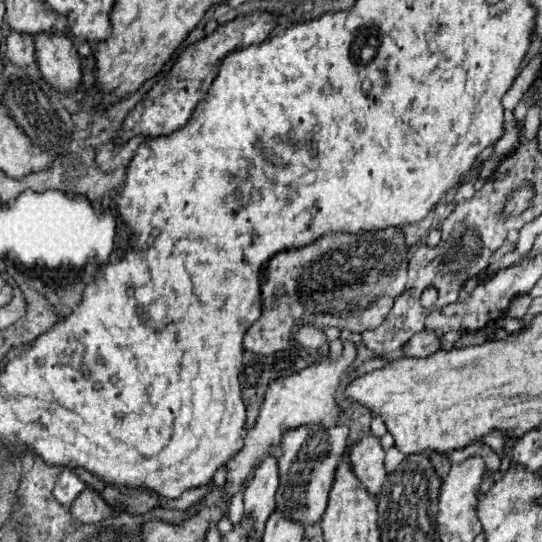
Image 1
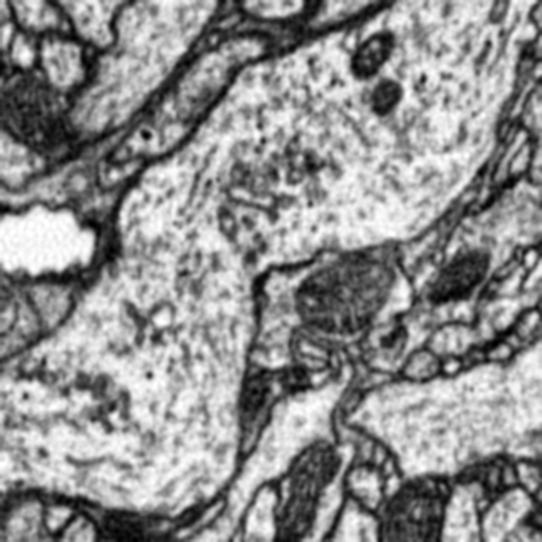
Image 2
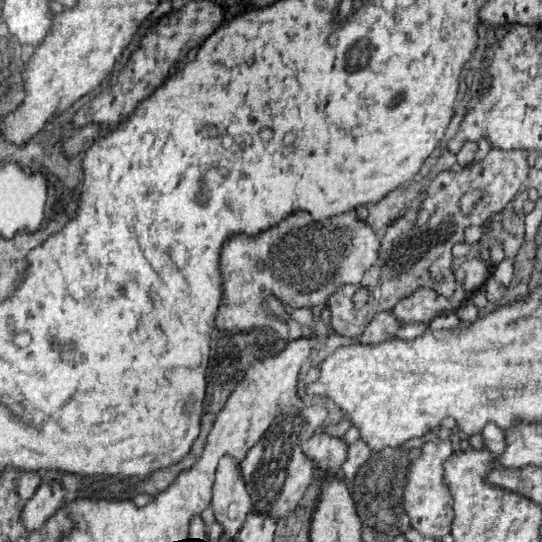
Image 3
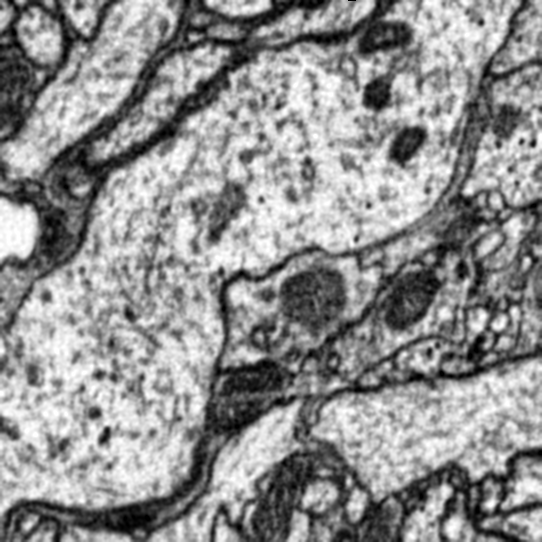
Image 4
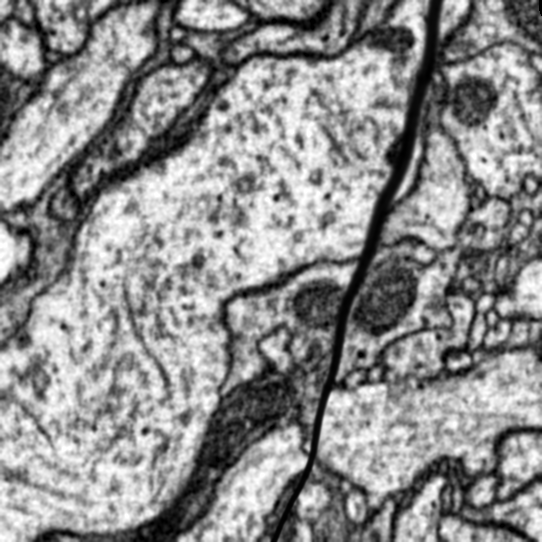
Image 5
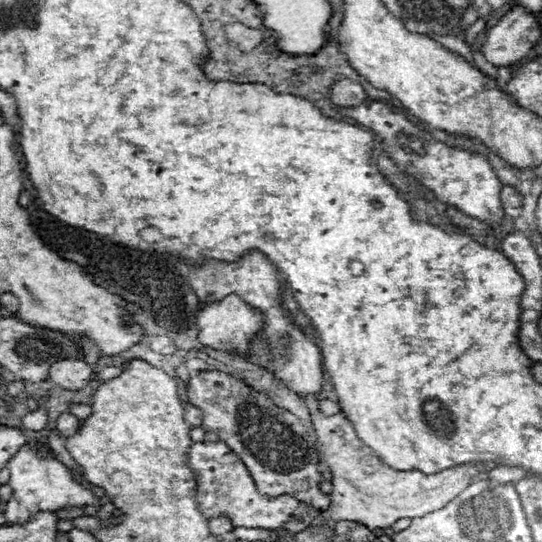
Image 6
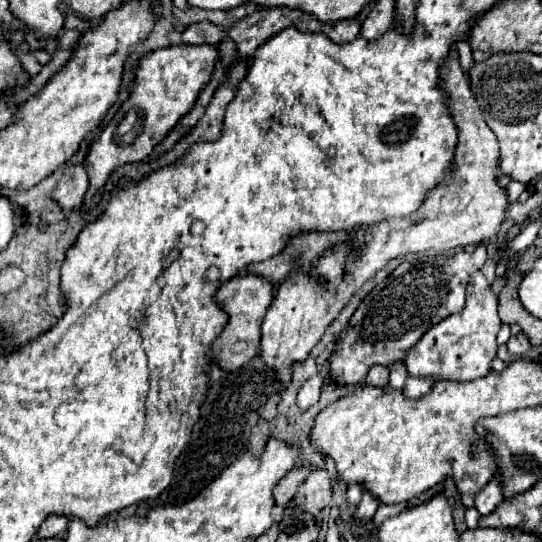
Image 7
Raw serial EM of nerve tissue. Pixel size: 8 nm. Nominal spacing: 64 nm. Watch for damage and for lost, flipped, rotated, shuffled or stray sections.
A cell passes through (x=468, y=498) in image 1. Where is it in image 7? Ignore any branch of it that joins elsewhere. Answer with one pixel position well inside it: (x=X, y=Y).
(x=426, y=537)

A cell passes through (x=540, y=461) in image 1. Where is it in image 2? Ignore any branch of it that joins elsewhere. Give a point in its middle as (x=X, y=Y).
(x=531, y=474)

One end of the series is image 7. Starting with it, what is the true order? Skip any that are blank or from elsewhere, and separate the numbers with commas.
7, 6, 5, 4, 3, 2, 1

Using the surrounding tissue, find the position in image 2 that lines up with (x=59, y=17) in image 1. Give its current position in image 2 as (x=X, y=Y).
(x=65, y=27)

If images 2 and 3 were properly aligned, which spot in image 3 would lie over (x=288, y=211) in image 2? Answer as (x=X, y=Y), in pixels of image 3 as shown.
(x=257, y=171)

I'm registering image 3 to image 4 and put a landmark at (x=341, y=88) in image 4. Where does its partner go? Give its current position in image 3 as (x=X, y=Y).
(x=324, y=48)

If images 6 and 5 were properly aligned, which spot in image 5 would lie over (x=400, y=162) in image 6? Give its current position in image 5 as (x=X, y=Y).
(x=132, y=164)

